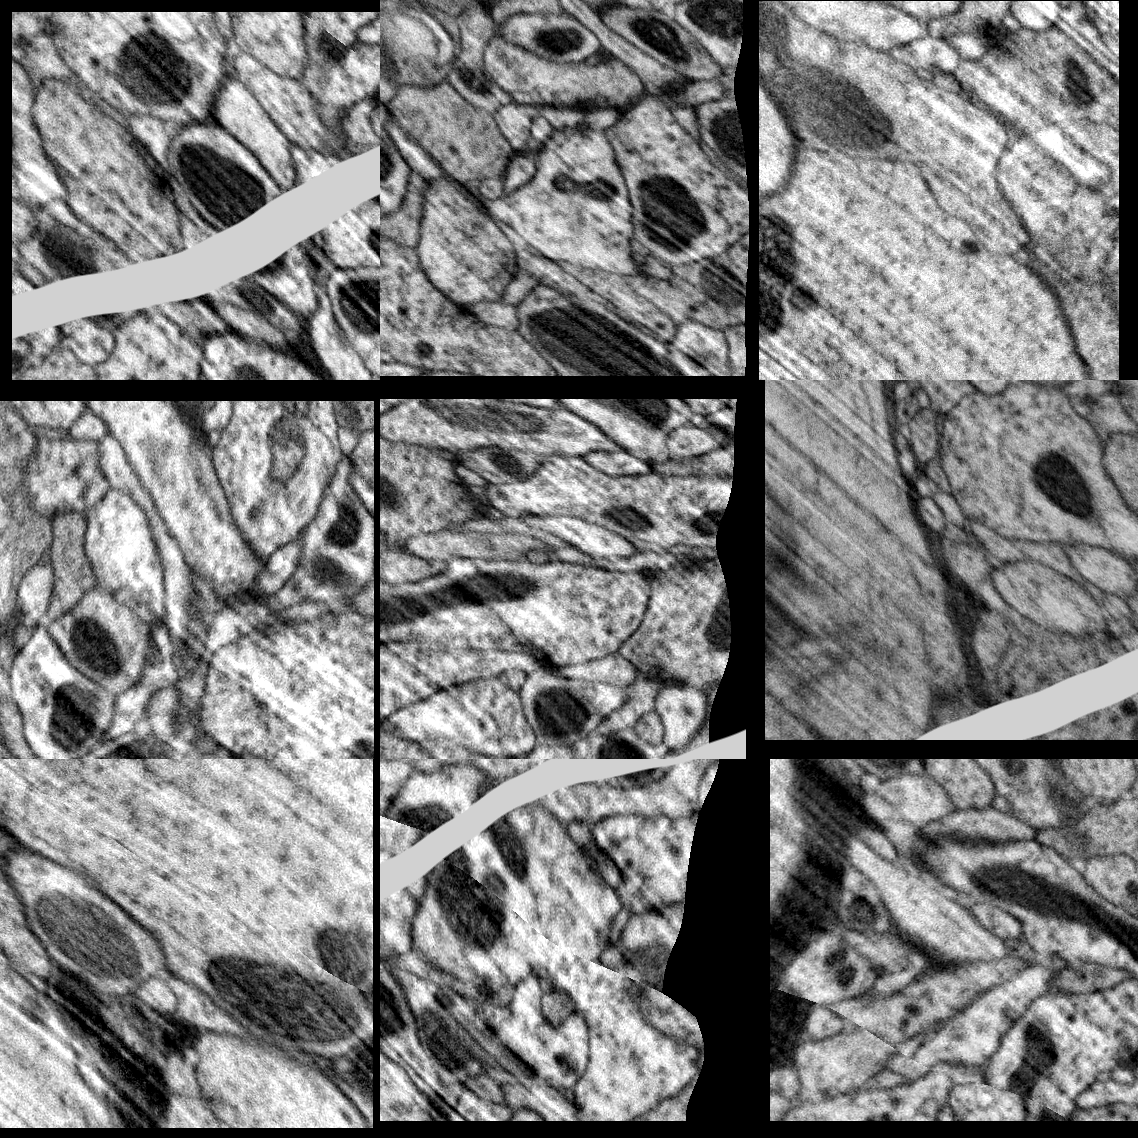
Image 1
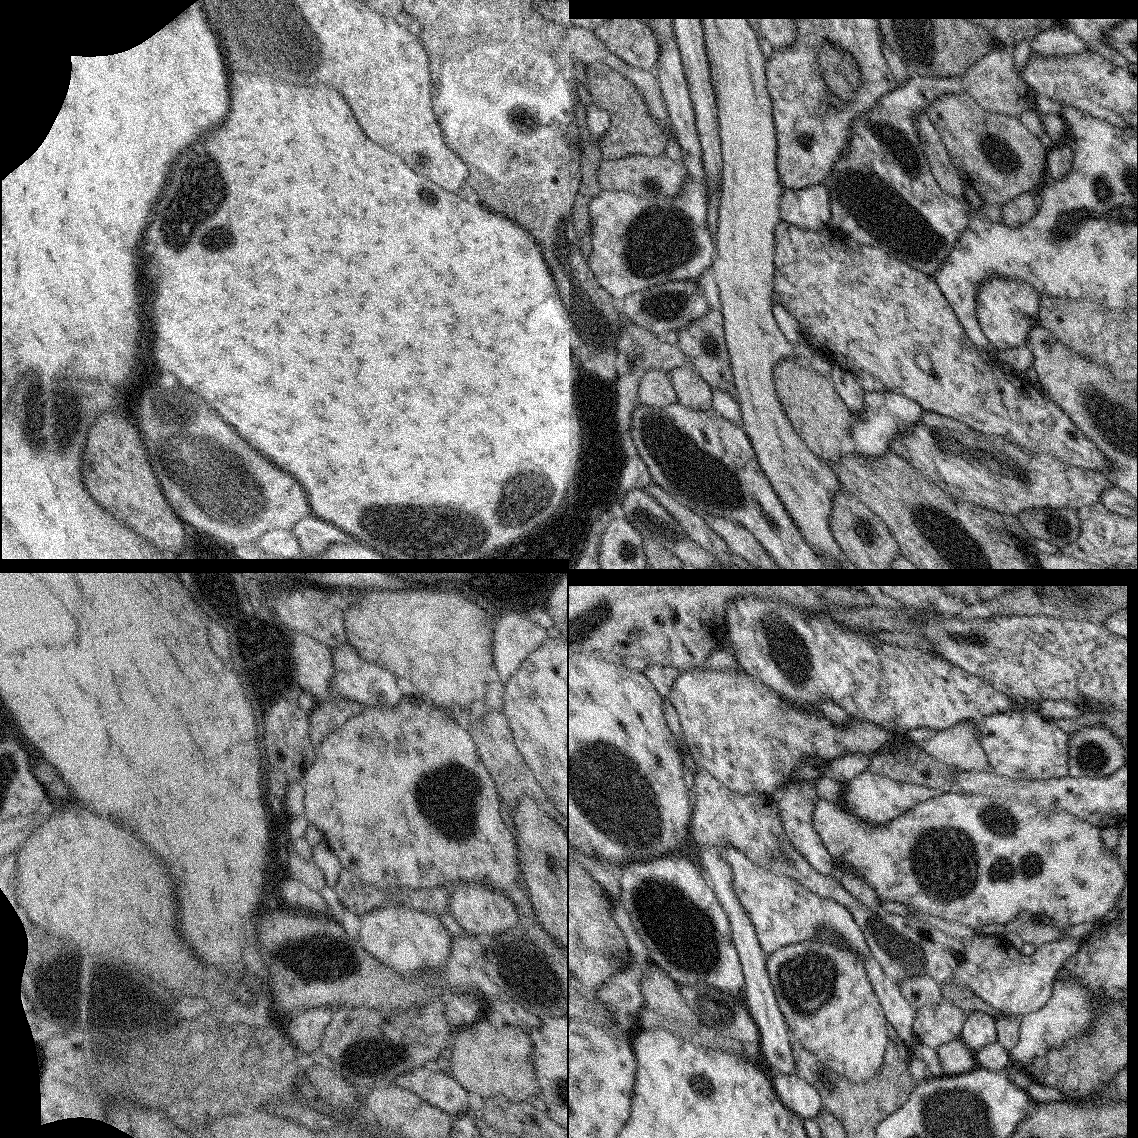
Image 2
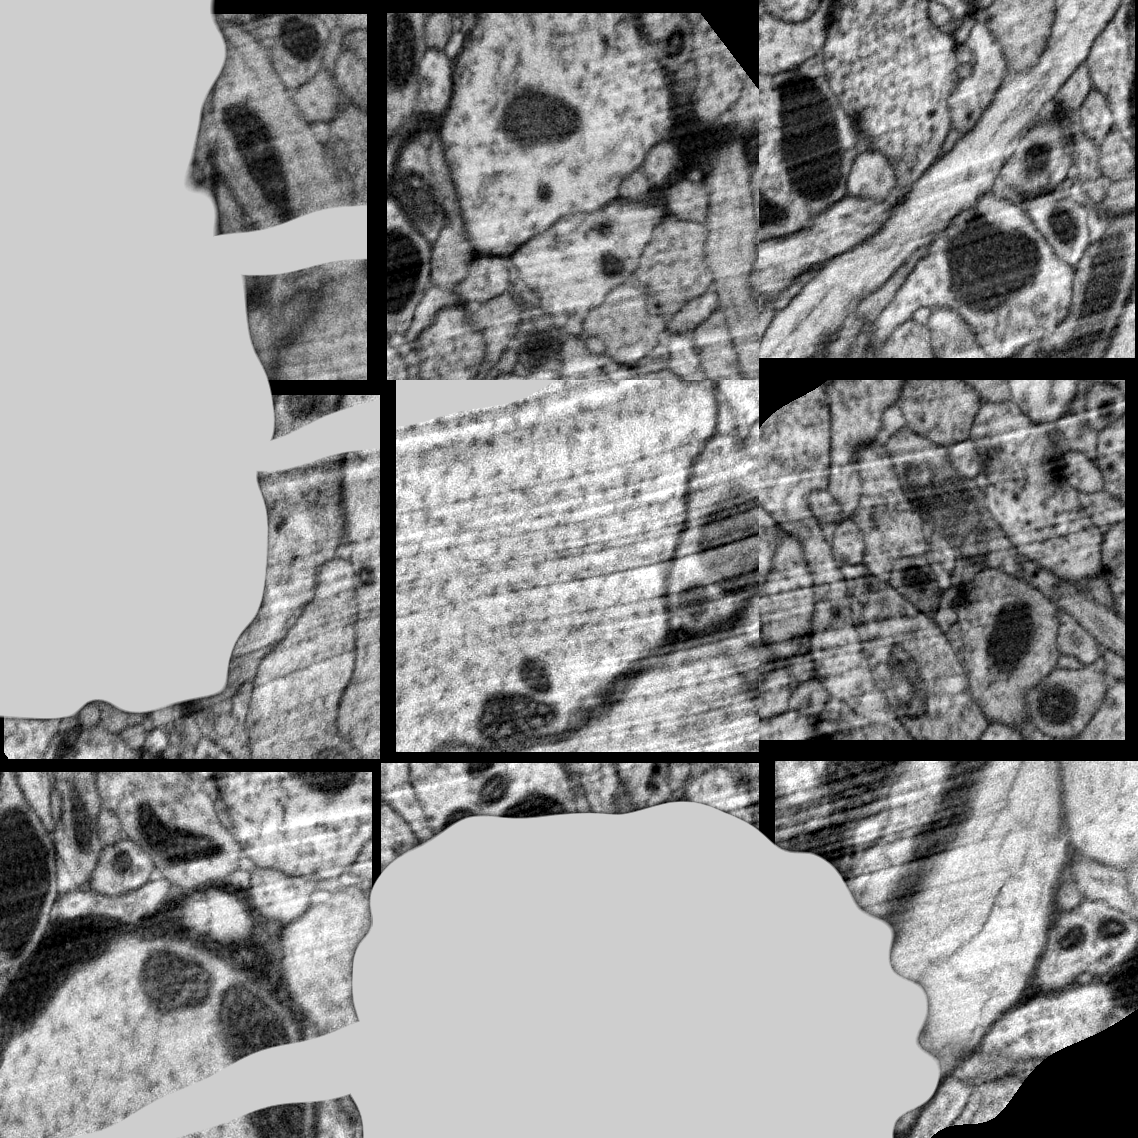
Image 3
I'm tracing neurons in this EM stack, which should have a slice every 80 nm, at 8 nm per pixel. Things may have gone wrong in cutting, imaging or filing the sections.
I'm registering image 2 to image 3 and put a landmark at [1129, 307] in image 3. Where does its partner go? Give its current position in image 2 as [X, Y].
[561, 302]

